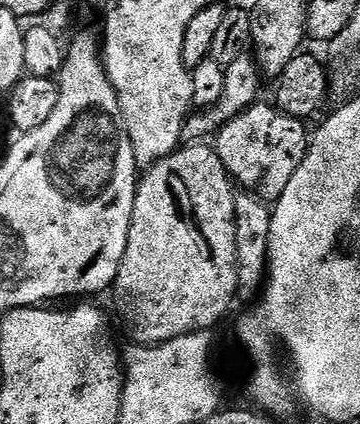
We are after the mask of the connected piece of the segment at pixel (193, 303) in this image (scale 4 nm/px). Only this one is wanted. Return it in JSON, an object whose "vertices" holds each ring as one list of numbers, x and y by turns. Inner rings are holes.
{"vertices":[[195,141,190,145,180,146,169,157,165,157,160,163,146,168,142,172,139,188,135,190,133,201,133,221,129,225,129,245,125,245,125,257,121,261,121,269,115,278,113,294,127,327,136,344,154,345,156,343,168,343,179,337,191,335,195,331,211,331,214,323,219,323,227,315,231,302,239,295,239,278,237,277,237,233,235,232,235,196,236,188,233,180,228,175,225,165,221,165,221,157,217,157,214,146,203,141]]}

